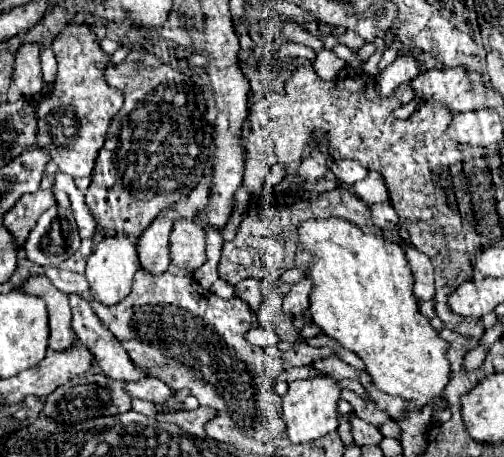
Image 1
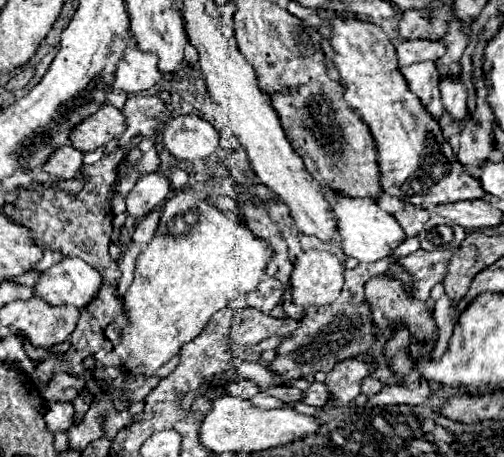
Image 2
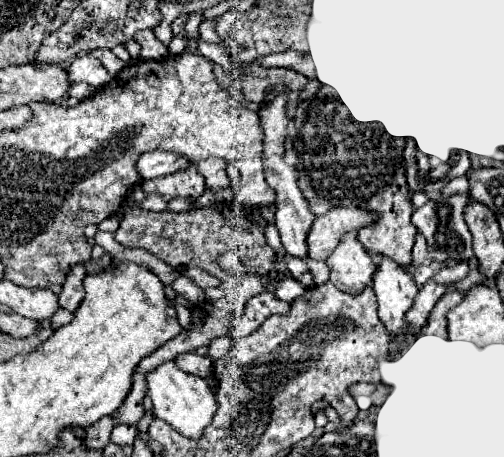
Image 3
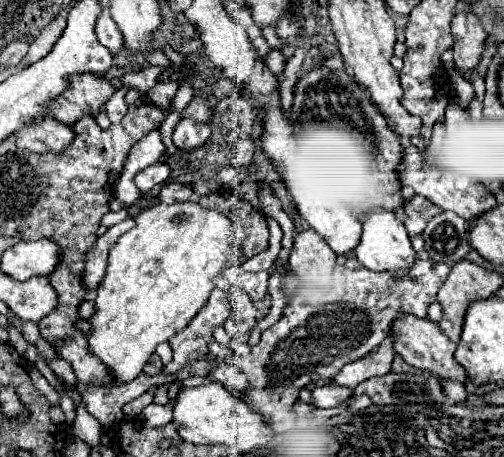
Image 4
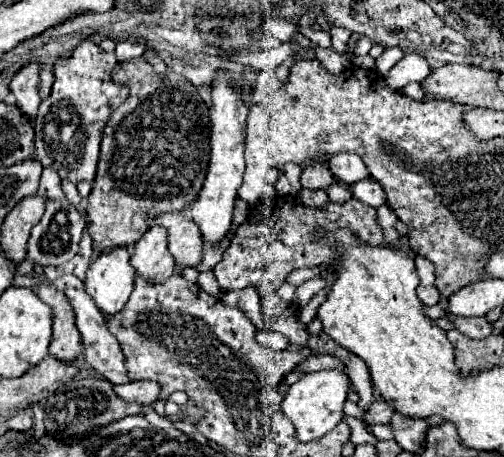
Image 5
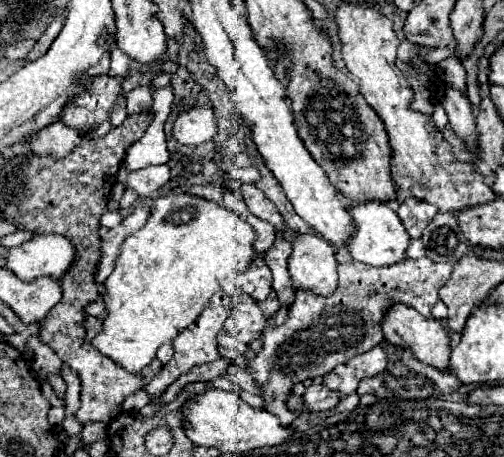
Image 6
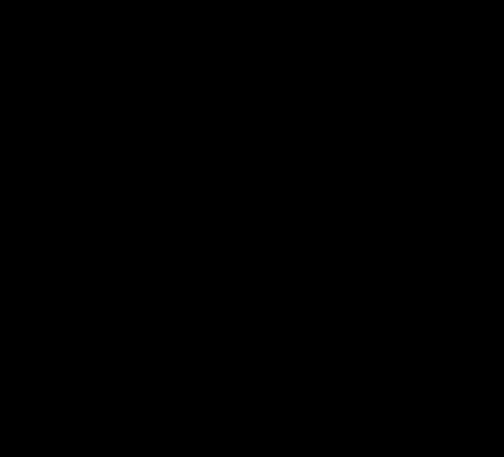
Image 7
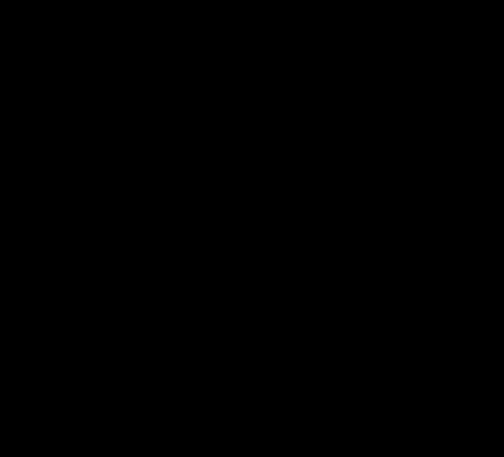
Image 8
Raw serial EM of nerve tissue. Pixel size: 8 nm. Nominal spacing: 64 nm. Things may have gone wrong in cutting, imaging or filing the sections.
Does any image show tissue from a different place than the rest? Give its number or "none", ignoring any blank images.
none

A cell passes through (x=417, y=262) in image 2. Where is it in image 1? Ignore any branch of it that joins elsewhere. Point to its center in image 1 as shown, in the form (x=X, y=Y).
(x=184, y=335)

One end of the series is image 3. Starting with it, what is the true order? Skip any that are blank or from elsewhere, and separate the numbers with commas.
3, 5, 1, 4, 6, 2

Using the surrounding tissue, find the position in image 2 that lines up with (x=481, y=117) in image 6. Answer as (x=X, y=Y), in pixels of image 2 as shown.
(x=480, y=120)

